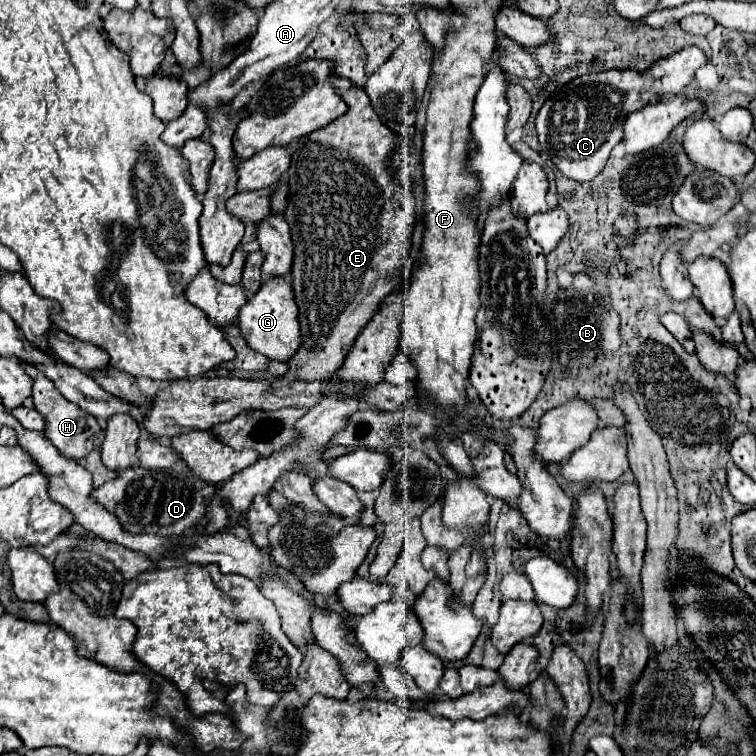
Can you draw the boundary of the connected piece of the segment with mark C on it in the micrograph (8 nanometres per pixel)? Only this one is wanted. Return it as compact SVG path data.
M697 47L661 59L651 71L603 71L581 75L555 91L539 111L537 133L543 151L551 157L557 169L575 181L591 181L603 171L611 149L623 139L625 117L643 109L653 99L663 95L677 95L695 77L695 71L707 63L707 57Z

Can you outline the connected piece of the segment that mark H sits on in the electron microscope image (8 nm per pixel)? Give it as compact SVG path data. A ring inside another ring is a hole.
M25 363L25 371L29 373L29 377L33 379L33 403L35 409L47 419L47 427L45 427L45 437L67 457L71 459L81 459L85 457L91 449L93 443L97 439L97 435L101 433L101 427L97 423L97 419L85 411L81 411L75 403L67 401L53 385L51 379L47 379L39 369L35 369L35 365Z

